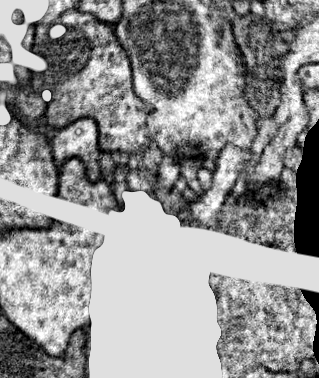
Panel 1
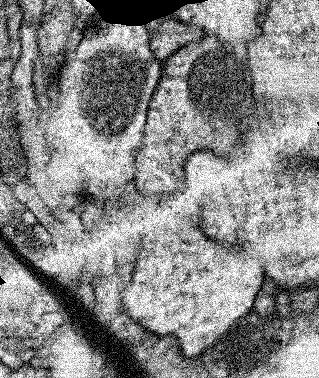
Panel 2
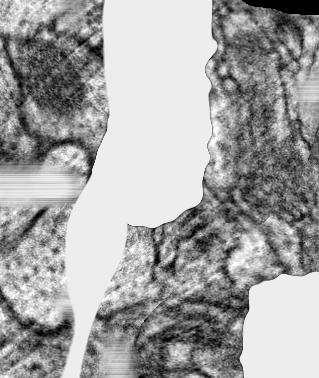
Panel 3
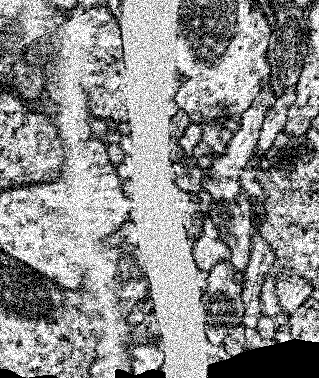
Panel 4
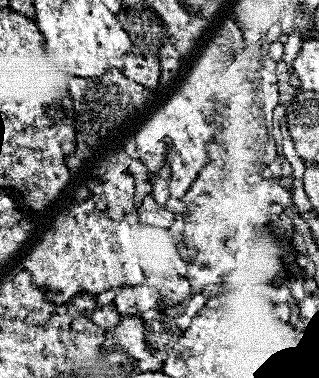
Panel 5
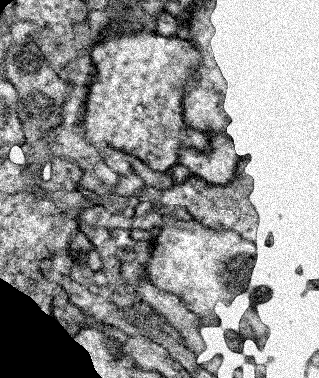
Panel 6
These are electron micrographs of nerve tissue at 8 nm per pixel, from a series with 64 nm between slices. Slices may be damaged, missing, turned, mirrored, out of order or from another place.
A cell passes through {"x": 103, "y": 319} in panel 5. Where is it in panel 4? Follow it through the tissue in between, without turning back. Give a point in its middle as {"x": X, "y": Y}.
{"x": 130, "y": 234}

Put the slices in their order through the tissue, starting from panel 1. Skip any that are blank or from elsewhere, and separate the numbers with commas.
1, 4, 2, 6, 3, 5

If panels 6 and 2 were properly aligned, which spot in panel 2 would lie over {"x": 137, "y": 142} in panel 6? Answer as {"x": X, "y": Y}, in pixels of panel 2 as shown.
{"x": 155, "y": 257}

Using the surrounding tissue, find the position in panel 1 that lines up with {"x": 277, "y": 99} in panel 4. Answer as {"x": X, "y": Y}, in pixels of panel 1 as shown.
{"x": 250, "y": 139}

